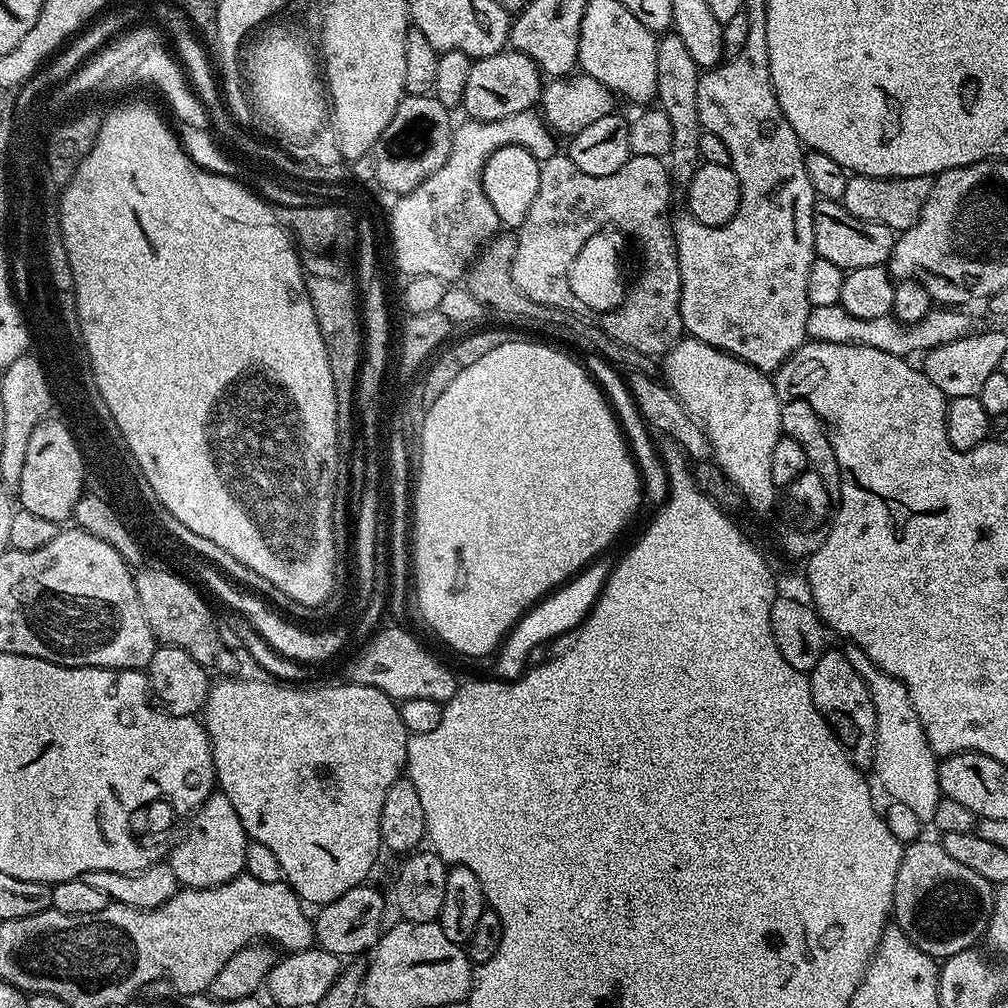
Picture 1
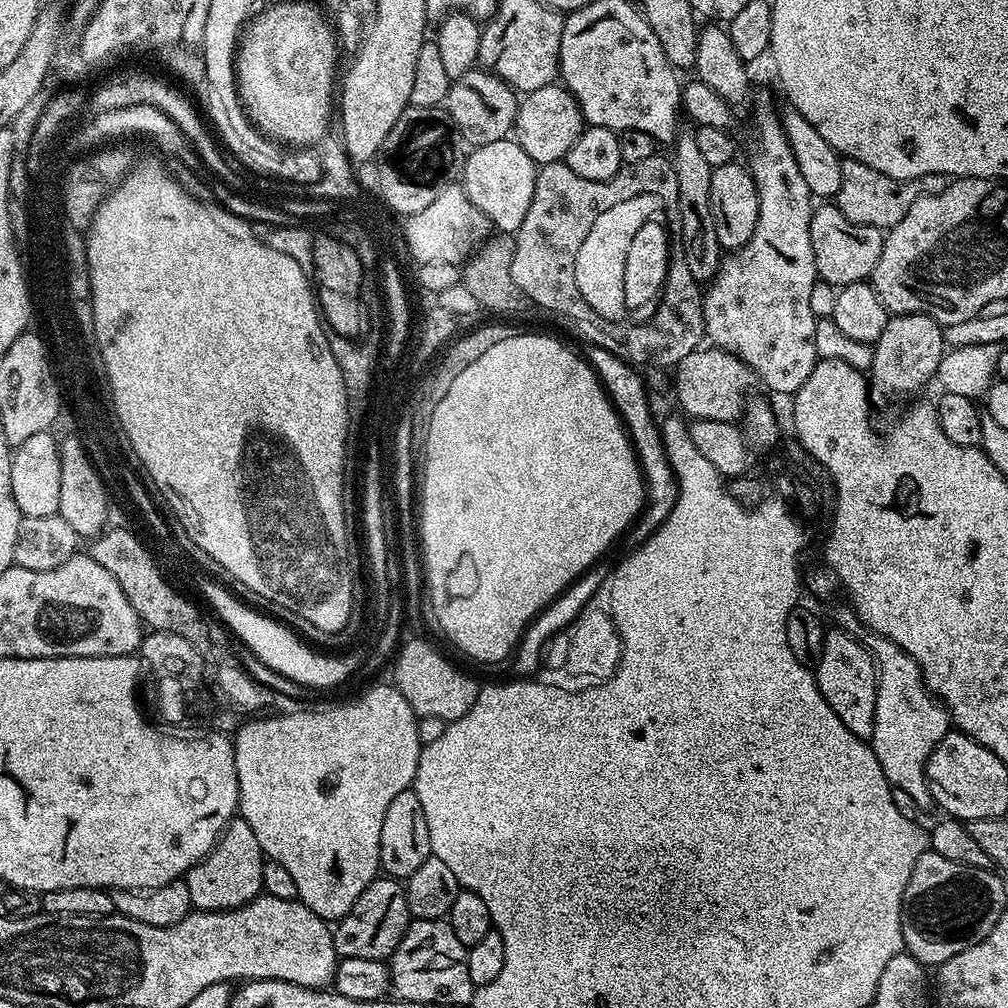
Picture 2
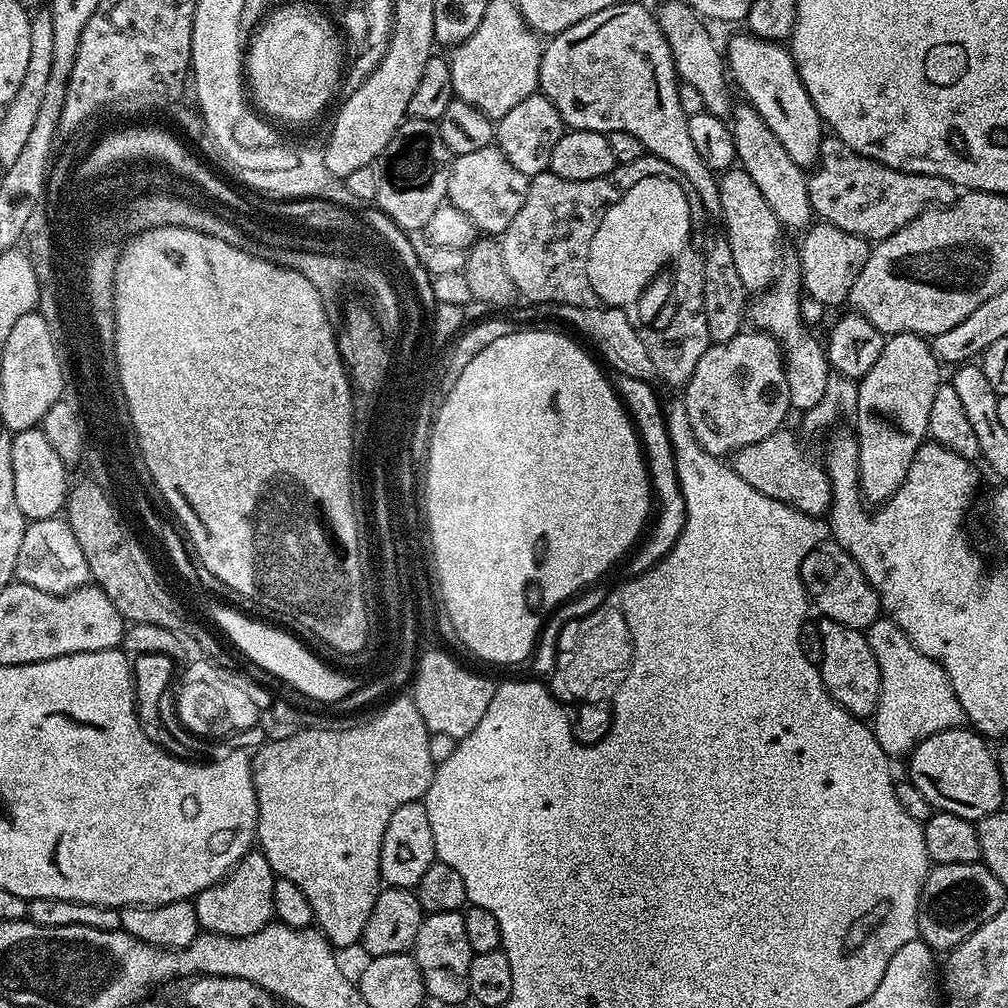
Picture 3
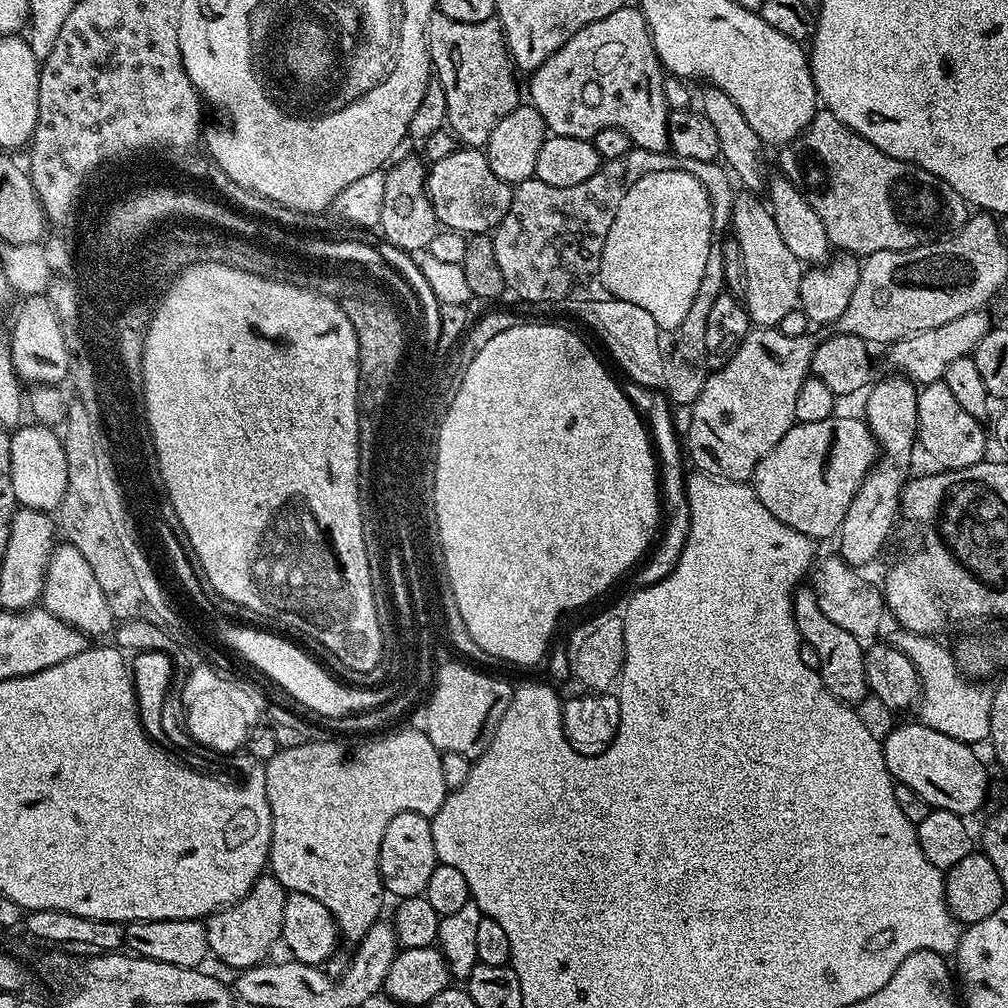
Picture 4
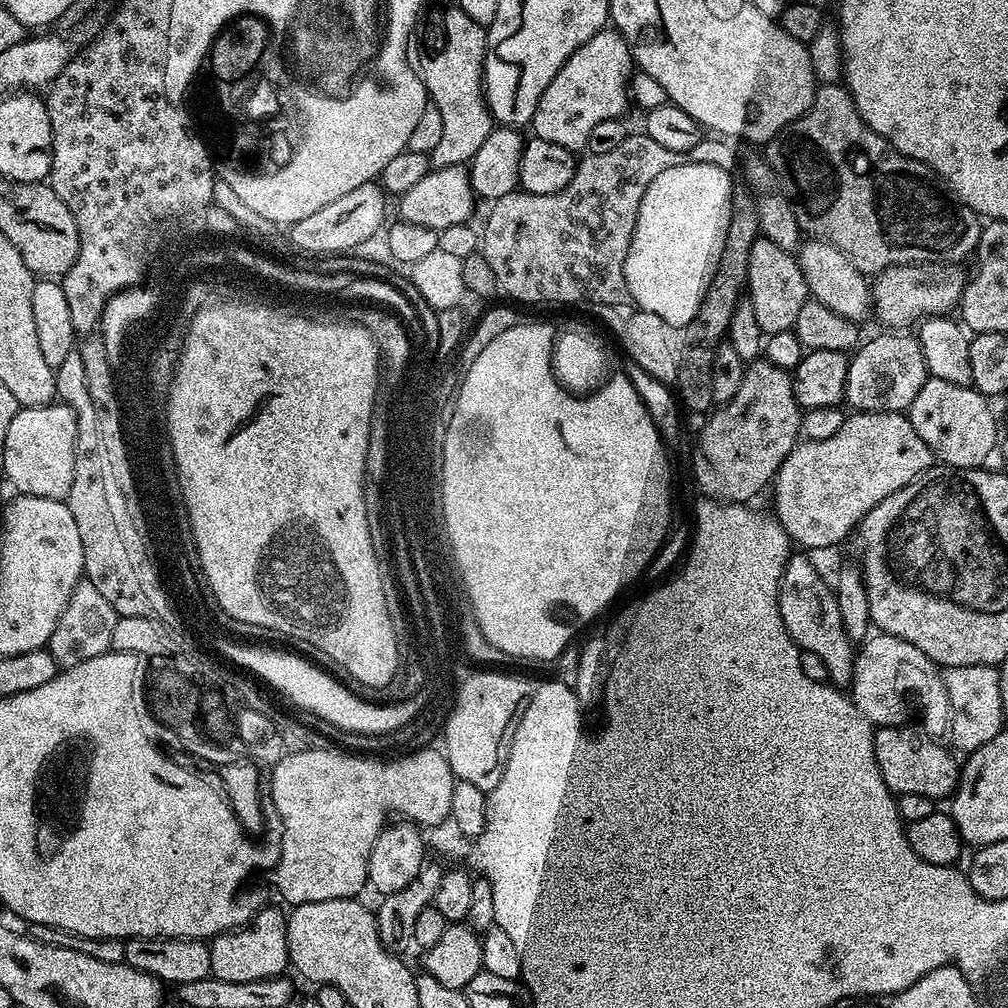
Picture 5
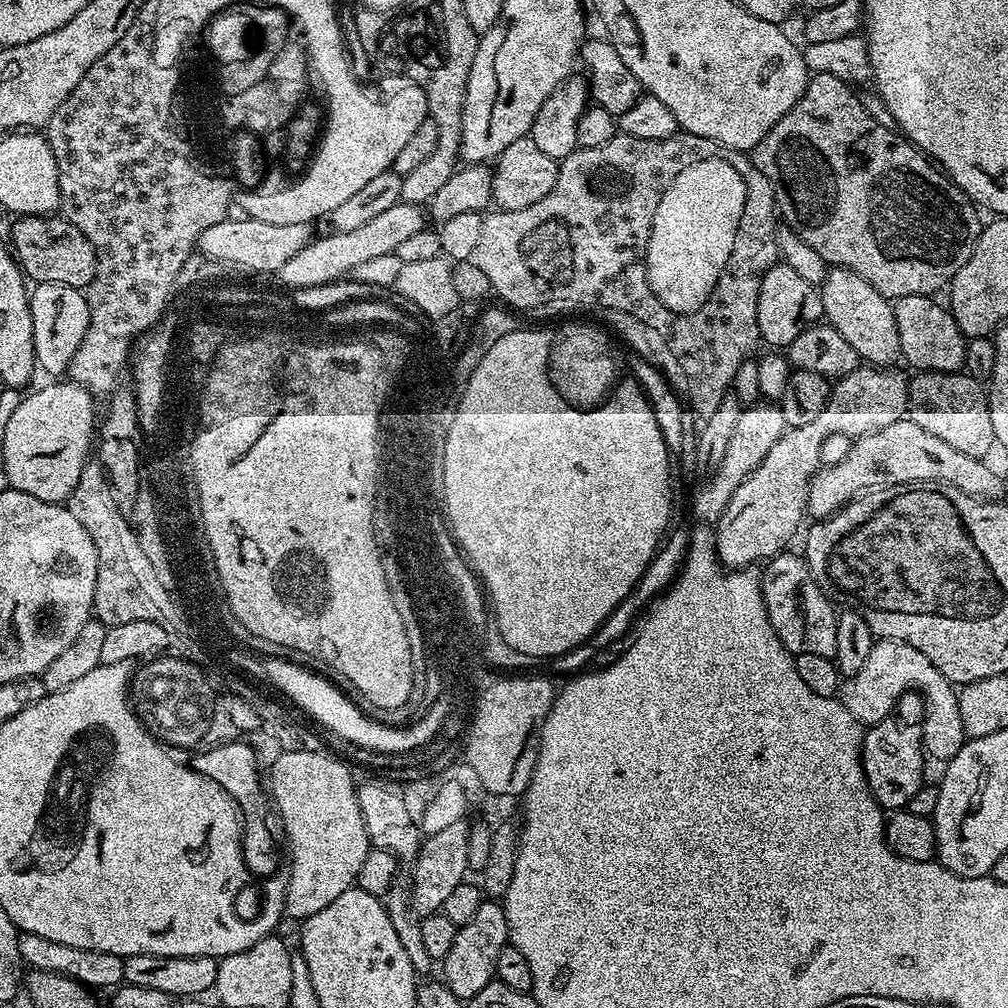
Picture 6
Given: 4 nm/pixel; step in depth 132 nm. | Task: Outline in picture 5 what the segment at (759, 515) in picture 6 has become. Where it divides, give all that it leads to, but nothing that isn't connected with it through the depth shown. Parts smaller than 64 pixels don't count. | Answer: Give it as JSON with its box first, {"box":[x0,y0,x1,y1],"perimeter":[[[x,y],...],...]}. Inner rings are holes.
{"box":[844,334,928,412],"perimeter":[[[912,334],[884,335],[888,336],[865,339],[851,353],[844,391],[844,400],[849,404],[849,409],[862,412],[904,412],[914,402],[914,394],[918,394],[918,390],[922,390],[928,380],[928,367],[919,339]]]}

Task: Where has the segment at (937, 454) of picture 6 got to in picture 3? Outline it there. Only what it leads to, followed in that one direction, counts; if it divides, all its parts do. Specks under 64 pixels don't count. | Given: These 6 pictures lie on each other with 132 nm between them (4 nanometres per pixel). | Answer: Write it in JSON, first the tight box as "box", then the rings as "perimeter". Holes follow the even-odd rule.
{"box":[731,430,832,517],"perimeter":[[[779,430],[761,441],[738,449],[731,457],[732,469],[750,482],[758,494],[766,494],[783,504],[791,504],[799,512],[808,516],[823,517],[832,503],[832,486],[828,481],[828,471],[819,459],[816,460],[799,444],[795,431]]]}

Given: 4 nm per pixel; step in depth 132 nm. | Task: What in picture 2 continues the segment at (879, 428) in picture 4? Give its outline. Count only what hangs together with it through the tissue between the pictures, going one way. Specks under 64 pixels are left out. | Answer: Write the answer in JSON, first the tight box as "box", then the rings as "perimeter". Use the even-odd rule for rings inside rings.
{"box":[870,312,946,404],"perimeter":[[[911,312],[901,316],[889,315],[886,322],[886,330],[882,330],[880,337],[876,339],[873,347],[873,364],[870,369],[870,384],[874,389],[874,400],[880,404],[892,404],[899,396],[907,392],[916,392],[924,388],[935,377],[939,368],[939,362],[946,353],[945,329],[934,318],[930,318],[925,312]]]}

